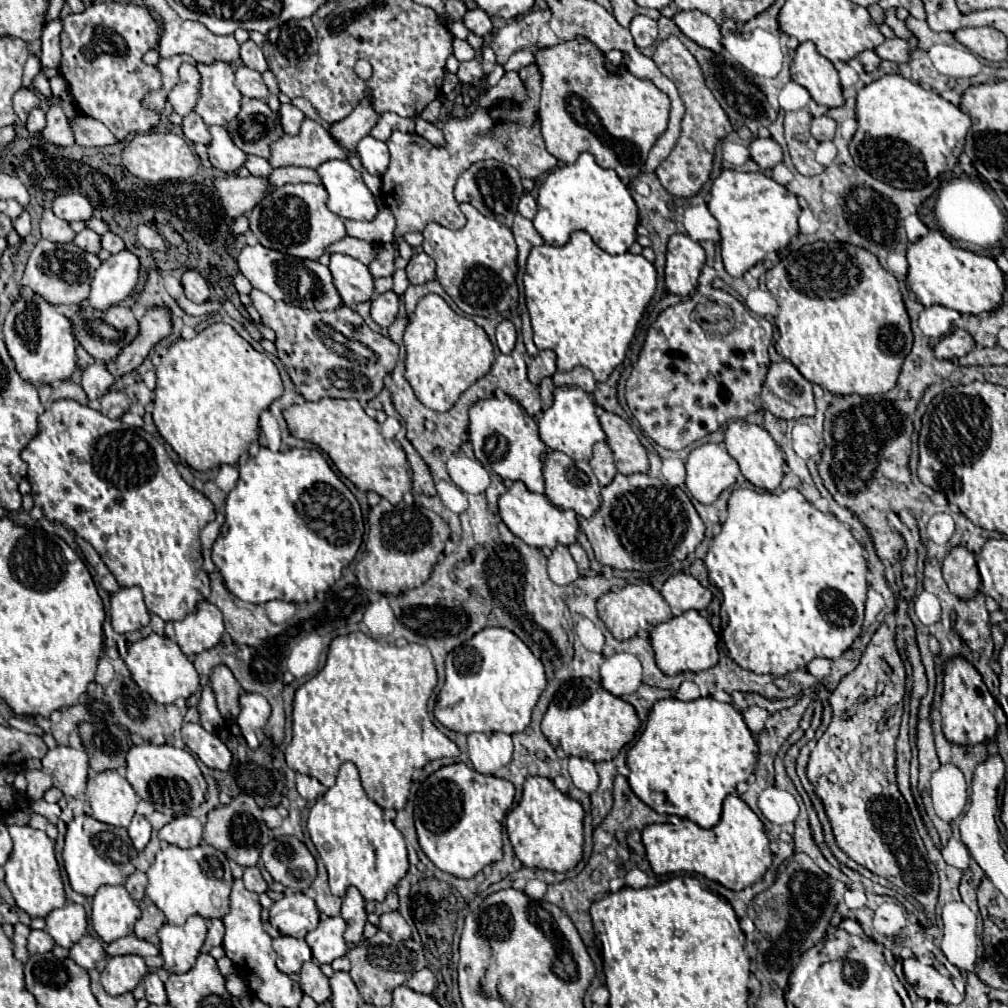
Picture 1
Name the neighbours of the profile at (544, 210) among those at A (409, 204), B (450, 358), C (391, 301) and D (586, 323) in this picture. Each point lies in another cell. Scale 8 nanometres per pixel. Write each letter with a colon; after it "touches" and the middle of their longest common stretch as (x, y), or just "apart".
A: touches (551, 170)
B: apart
C: apart
D: touches (593, 241)

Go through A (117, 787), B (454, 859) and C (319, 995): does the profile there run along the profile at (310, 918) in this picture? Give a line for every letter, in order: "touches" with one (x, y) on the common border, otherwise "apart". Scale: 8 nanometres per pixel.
A: apart
B: apart
C: apart

